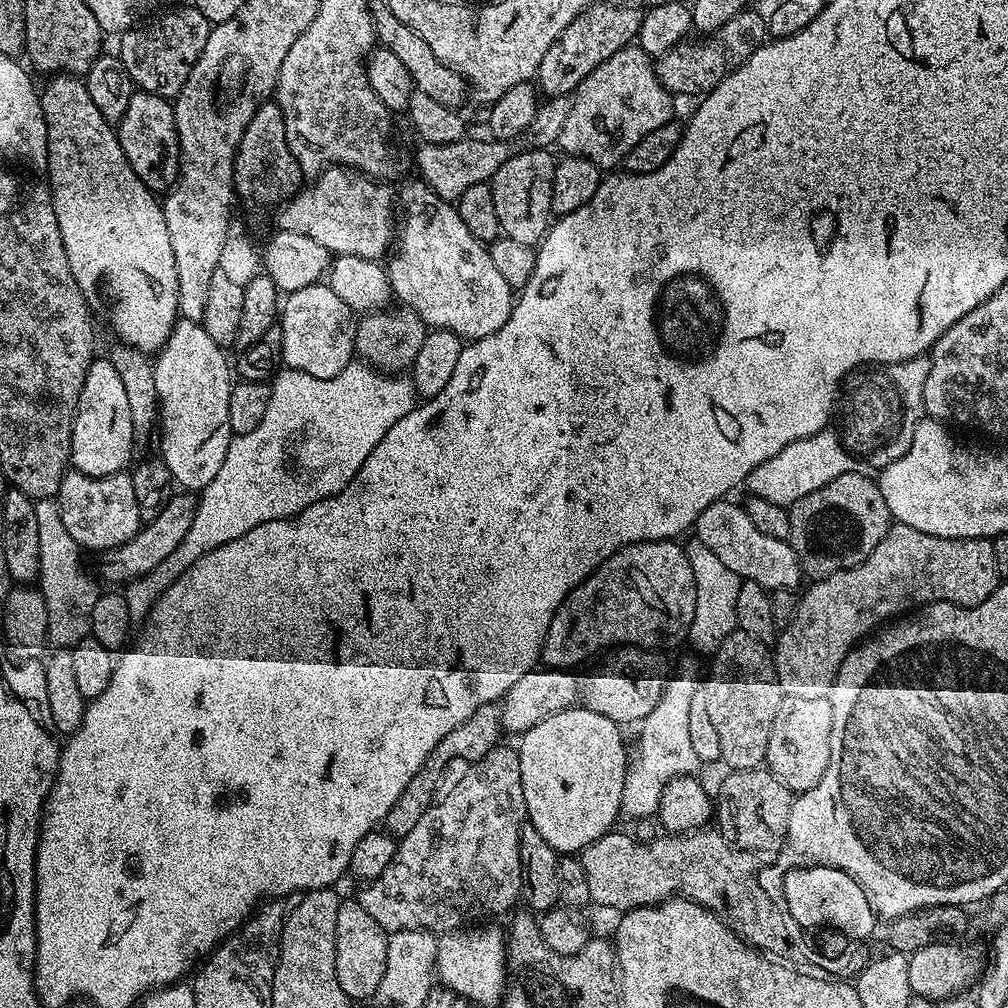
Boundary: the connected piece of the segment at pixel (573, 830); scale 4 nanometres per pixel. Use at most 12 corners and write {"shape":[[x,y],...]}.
{"shape":[[573,706],[519,737],[527,823],[557,854],[613,831],[621,725]]}

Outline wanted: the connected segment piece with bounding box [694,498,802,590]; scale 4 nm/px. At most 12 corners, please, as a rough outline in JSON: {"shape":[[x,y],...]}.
{"shape":[[731,499],[696,520],[719,567],[775,590],[797,587],[800,560]]}

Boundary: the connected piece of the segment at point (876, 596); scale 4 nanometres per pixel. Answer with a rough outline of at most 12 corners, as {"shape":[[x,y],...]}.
{"shape":[[893,523],[815,581],[774,644],[785,696],[827,696],[873,630],[925,604],[973,608],[991,539]]}

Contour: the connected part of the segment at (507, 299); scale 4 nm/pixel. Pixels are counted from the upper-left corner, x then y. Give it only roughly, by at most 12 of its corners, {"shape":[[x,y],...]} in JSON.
{"shape":[[398,192],[388,285],[429,329],[502,330],[514,290],[455,203]]}

